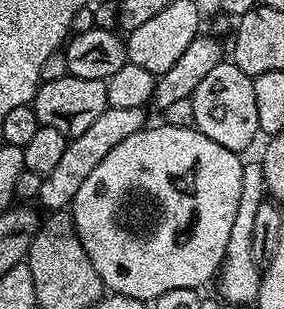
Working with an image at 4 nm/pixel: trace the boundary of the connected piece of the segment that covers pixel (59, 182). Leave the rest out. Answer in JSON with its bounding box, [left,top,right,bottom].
[41,105,147,211]

